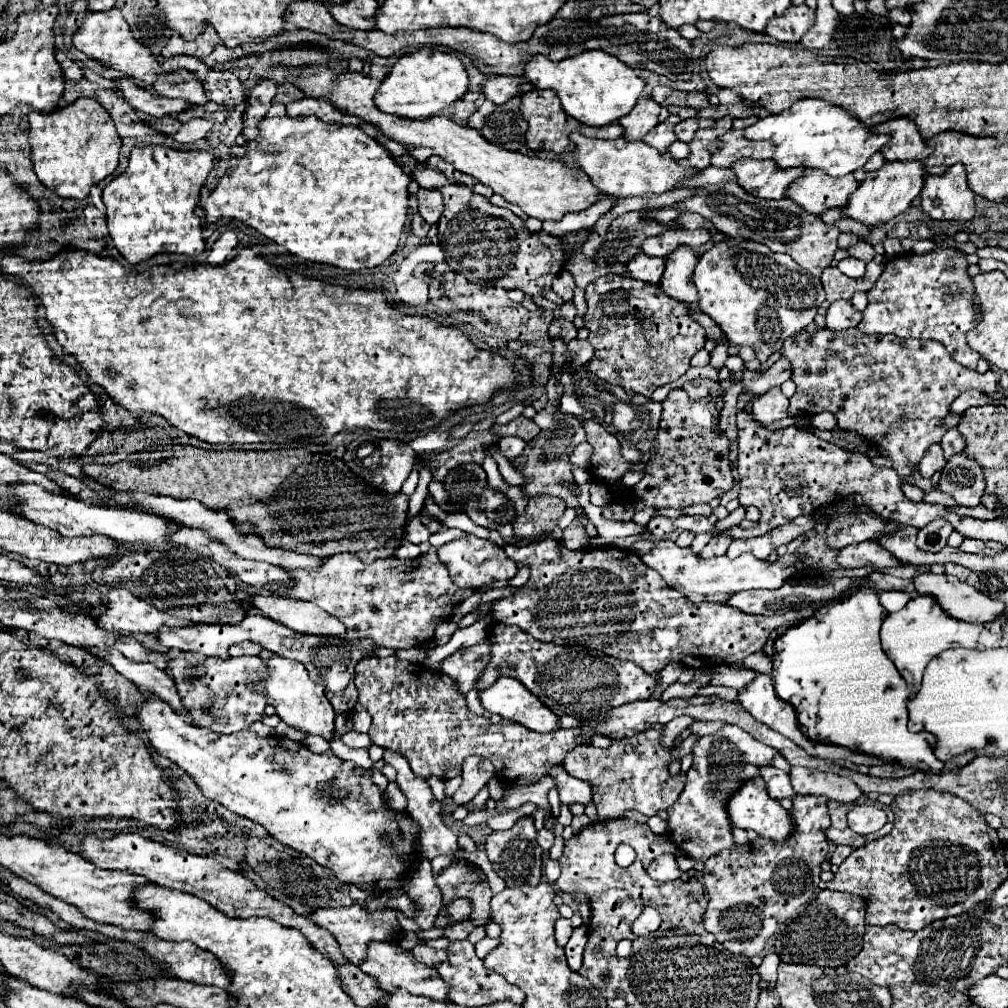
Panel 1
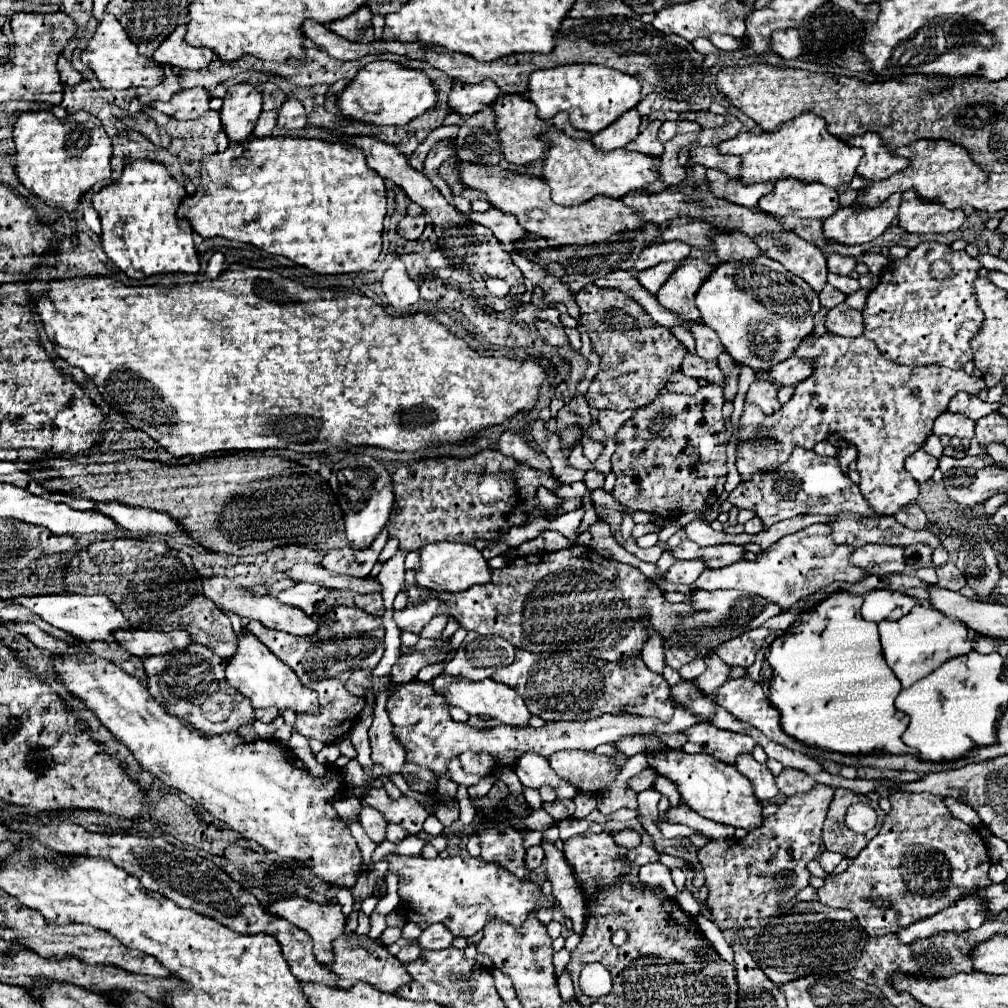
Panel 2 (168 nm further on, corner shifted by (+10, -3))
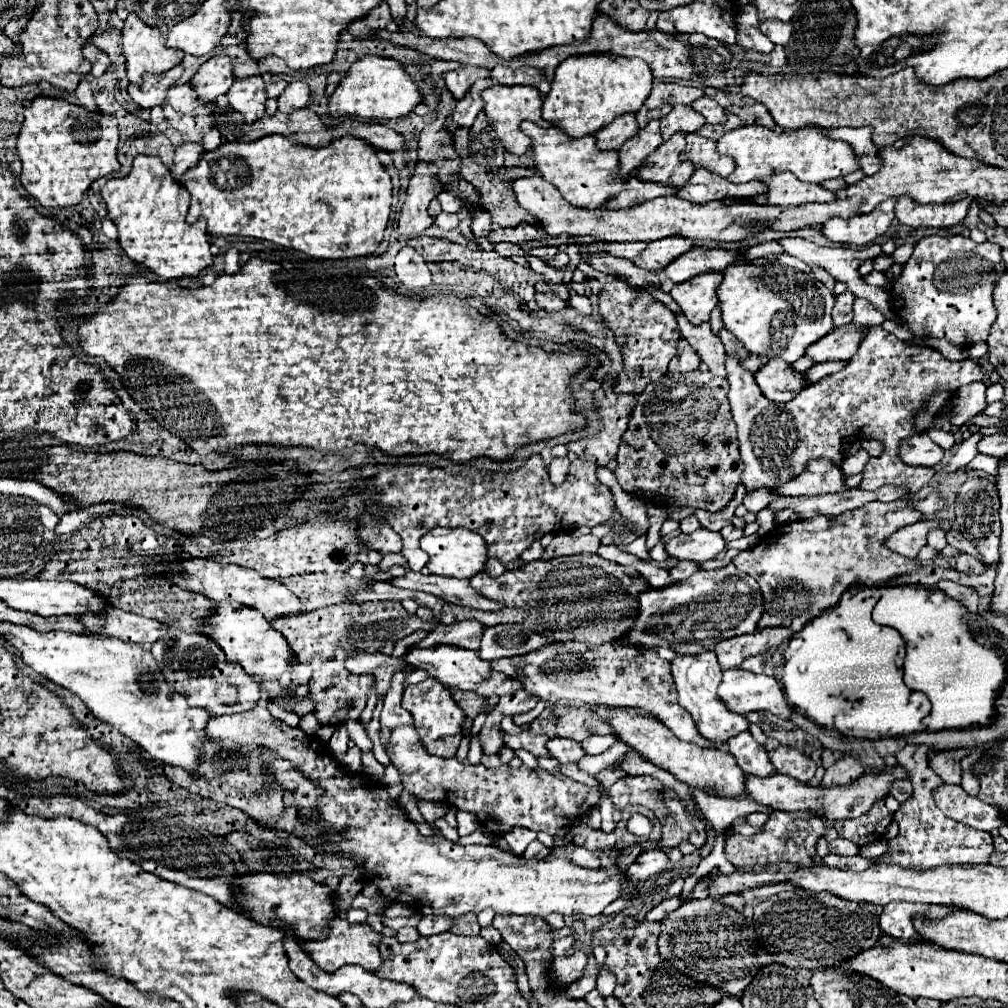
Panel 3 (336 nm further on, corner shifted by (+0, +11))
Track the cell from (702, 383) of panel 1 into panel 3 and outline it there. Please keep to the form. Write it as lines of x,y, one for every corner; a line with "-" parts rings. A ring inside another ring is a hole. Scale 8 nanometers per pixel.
681,338
679,346
677,346
677,354
669,364
669,372
691,372
691,370
697,370
699,364
701,364
701,360
695,354
695,350
691,348
691,344
685,338

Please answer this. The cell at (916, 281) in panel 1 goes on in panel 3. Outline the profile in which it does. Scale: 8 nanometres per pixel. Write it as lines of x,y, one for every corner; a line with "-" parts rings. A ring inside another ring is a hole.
925,236
915,244
915,252
903,266
903,272
895,280
891,294
901,320
917,338
945,338
955,344
971,344
987,340
989,328
997,318
997,310
993,306
993,288
1003,270
1005,262
1001,258
1001,246
993,246
991,242
977,244
965,236

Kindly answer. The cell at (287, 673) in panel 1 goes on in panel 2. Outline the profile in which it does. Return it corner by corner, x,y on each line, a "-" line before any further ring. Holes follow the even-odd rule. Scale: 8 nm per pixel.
241,634
237,654
233,658
229,658
225,678
239,694
243,694
245,698
251,700
251,706
255,710
275,706
279,712
291,708
295,714
315,714
315,708
319,706
317,694
313,690
305,688
299,682
297,674
287,664
277,660
277,656
251,634

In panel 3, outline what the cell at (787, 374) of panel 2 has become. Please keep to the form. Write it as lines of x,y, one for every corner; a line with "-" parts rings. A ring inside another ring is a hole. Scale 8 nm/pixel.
859,324
837,326
831,334
817,340
815,346
809,346
807,356
811,356
815,362
849,360
859,350
859,344
865,338
865,332
867,332
867,326
859,326

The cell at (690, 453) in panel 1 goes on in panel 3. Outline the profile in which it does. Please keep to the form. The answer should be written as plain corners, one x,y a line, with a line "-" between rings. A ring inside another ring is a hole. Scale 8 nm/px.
695,370
691,374
665,374
649,384
639,396
637,406
629,418
629,428
617,454
615,476
619,486
637,498
661,508
701,508
707,512
721,512
735,496
741,480
741,458
737,450
737,436
727,400
729,382
711,372

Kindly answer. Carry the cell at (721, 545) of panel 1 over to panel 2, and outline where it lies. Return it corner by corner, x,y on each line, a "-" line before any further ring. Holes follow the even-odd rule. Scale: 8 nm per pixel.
679,560
679,562
675,562
675,564
667,570
665,578
667,578
669,582
679,582
679,584
691,586
691,584
699,578
699,574
701,574
703,570
705,570
705,562
703,562
703,560

